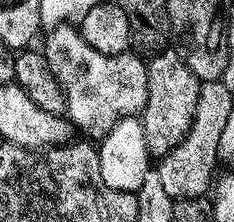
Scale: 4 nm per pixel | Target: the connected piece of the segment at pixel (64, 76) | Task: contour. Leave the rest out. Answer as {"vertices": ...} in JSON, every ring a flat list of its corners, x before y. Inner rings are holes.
{"vertices":[[71,23,54,26,48,33,41,52,67,96,66,116,84,138,101,139,121,119,142,114,147,102,147,61,138,52,101,55]]}

